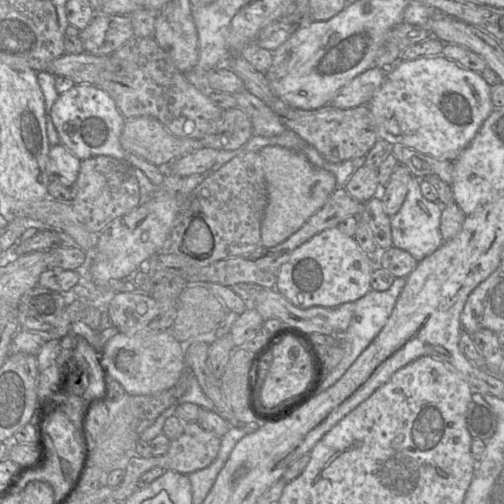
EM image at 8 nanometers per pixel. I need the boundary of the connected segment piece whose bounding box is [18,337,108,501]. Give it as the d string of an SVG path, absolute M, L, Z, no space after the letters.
M76 337L75 349L64 364L56 394L60 404L44 405L40 413L42 454L39 463L25 471L18 480L24 488L30 481L42 481L51 485L54 500L61 501L71 490L74 479L85 459L85 443L82 425L87 408L104 397L104 380L108 376L100 363L99 352L83 337Z

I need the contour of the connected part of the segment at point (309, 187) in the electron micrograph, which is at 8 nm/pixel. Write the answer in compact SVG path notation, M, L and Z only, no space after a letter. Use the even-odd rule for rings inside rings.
M266 146L259 151L266 180L267 205L261 221L264 248L275 247L298 231L328 201L337 189L335 176L312 165L303 153L279 146Z

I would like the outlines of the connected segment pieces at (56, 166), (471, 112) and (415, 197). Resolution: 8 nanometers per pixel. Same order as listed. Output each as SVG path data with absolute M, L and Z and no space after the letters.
M64 145L50 146L47 161L47 174L50 181L57 181L70 188L77 179L80 161Z
M441 54L397 63L386 73L385 80L367 106L378 139L391 145L404 145L439 160L454 162L494 109L490 89L480 73L465 69Z
M412 175L400 210L390 218L393 246L408 252L417 262L434 253L443 243L440 233L442 205L427 200L421 193L419 183L420 180Z

